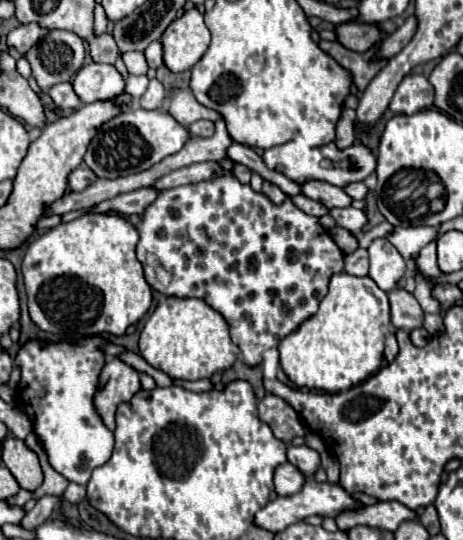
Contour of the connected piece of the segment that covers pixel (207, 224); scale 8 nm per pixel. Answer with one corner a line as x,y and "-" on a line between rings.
225,157
219,161
219,167
223,167
227,175
159,191
157,199
143,211
137,227
137,259
143,265
151,289
167,297
203,299
221,313
229,325
231,341
243,355
243,363
257,367
265,349
277,347
285,335
297,331
303,321
317,313
321,299
327,295
331,275
335,271
341,273
345,263
343,251
321,227
317,217
301,211
291,197
275,205
263,193
253,191
251,185
239,183
233,175
233,165
235,163

